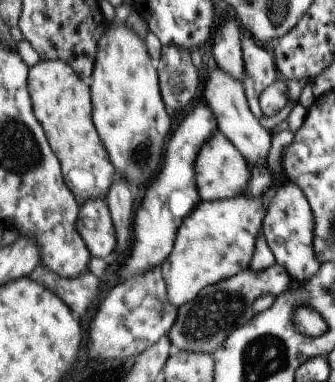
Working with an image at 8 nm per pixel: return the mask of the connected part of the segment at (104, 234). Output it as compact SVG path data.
M94 198L79 204L76 232L91 256L106 258L115 250L115 232L105 198Z

